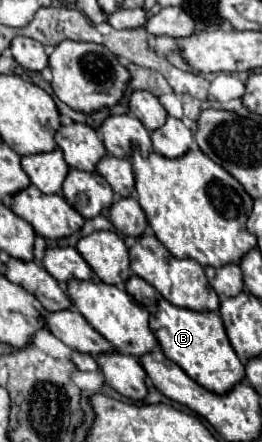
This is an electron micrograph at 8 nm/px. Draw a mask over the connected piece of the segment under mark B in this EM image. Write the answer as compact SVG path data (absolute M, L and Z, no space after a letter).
M161 299L157 305L157 315L151 319L151 329L155 331L167 359L175 361L193 381L205 389L211 389L211 393L227 393L231 385L239 385L239 381L245 379L245 367L227 341L223 321L217 313L181 309Z

